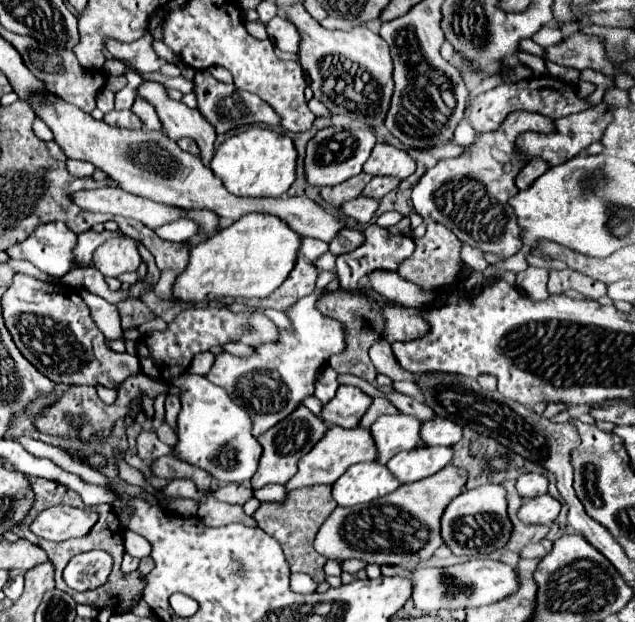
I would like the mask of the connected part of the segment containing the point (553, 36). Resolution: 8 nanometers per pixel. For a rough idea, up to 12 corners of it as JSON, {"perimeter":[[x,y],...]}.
{"perimeter":[[545,26],[531,36],[543,48],[559,44],[565,34],[559,28]]}

